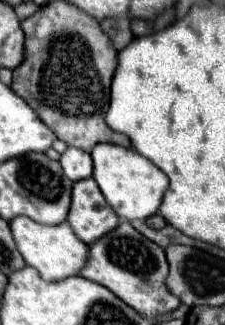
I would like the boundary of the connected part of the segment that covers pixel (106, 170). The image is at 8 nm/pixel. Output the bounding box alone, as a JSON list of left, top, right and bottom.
[92,143,168,219]

